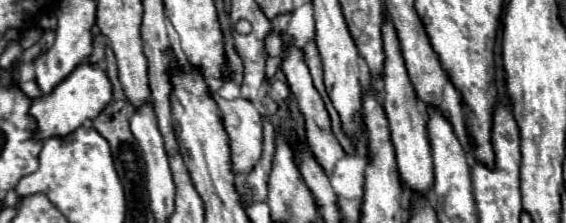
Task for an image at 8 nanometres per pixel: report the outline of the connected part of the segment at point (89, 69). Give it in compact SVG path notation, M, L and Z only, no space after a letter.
M84 61L62 83L58 83L52 93L32 99L28 113L30 117L36 119L34 139L44 141L50 137L66 137L78 127L82 127L84 121L96 119L110 101L112 101L112 85L106 73L98 65Z

